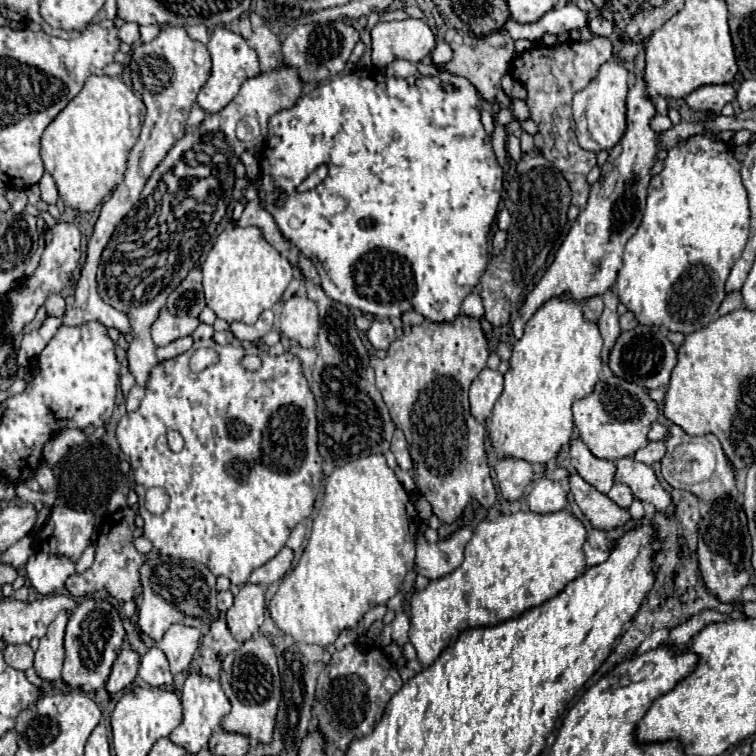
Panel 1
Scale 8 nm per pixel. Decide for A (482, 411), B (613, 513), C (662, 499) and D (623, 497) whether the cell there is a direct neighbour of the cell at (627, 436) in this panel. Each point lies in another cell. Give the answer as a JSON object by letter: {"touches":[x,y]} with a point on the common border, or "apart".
{"A":"apart","B":"apart","C":{"touches":[623,457]},"D":"apart"}

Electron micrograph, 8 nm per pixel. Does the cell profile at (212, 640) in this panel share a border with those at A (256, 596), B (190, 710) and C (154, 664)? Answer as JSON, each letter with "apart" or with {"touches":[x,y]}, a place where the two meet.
{"A":{"touches":[229,630]},"B":{"touches":[209,676]},"C":"apart"}

